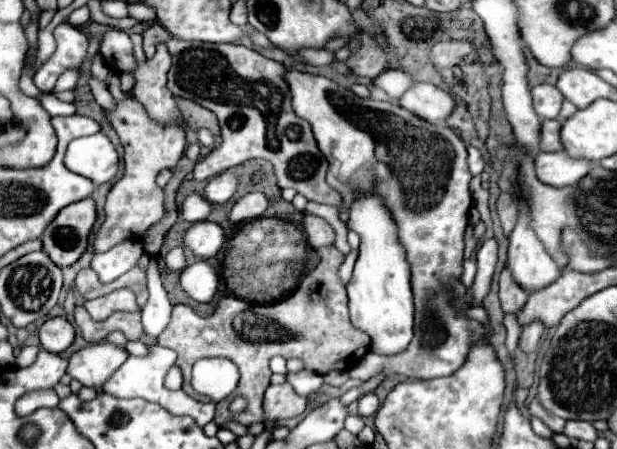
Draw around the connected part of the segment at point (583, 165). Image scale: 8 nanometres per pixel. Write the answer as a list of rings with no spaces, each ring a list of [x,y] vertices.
[[[556,151],[556,153],[538,153],[536,155],[536,177],[550,185],[550,187],[570,187],[576,181],[580,181],[580,177],[584,177],[584,173],[588,173],[592,169],[590,161],[584,159],[572,159],[568,157],[564,151]]]

